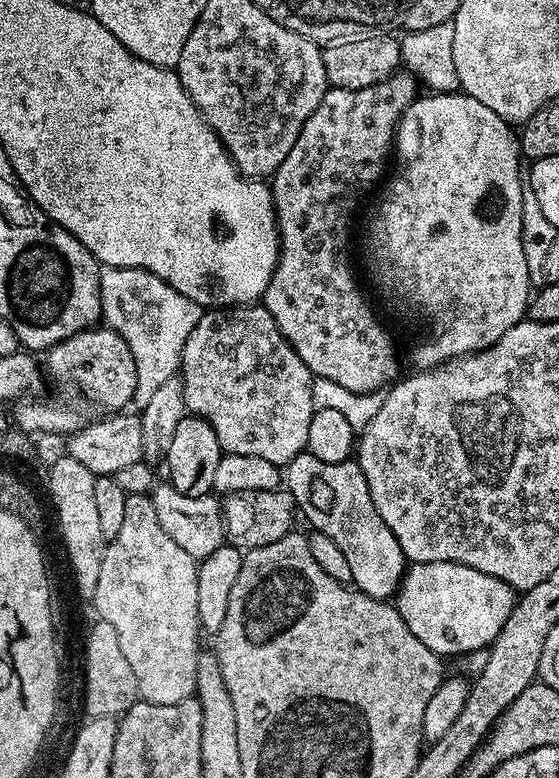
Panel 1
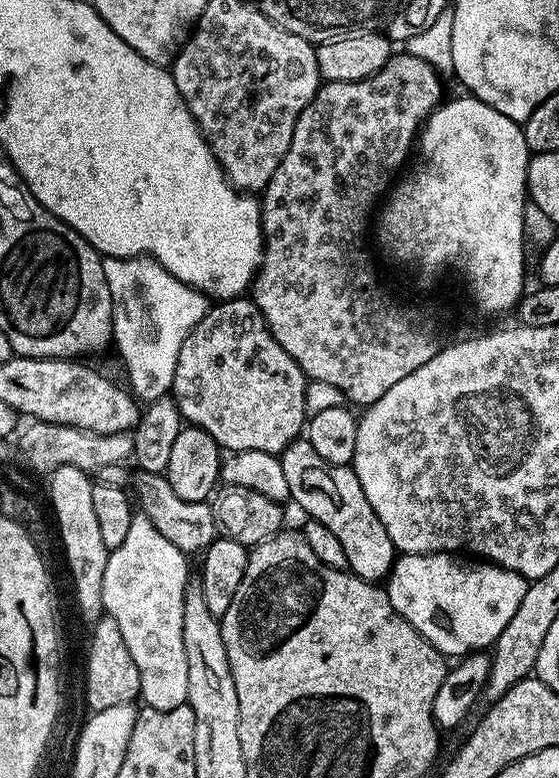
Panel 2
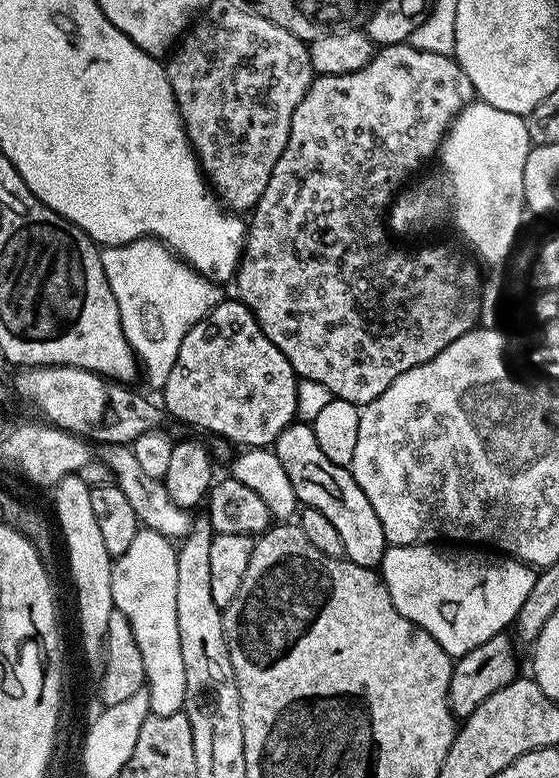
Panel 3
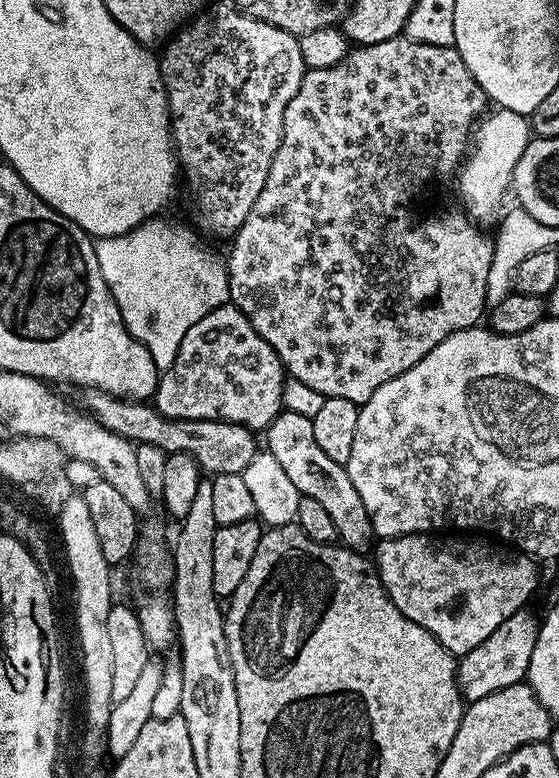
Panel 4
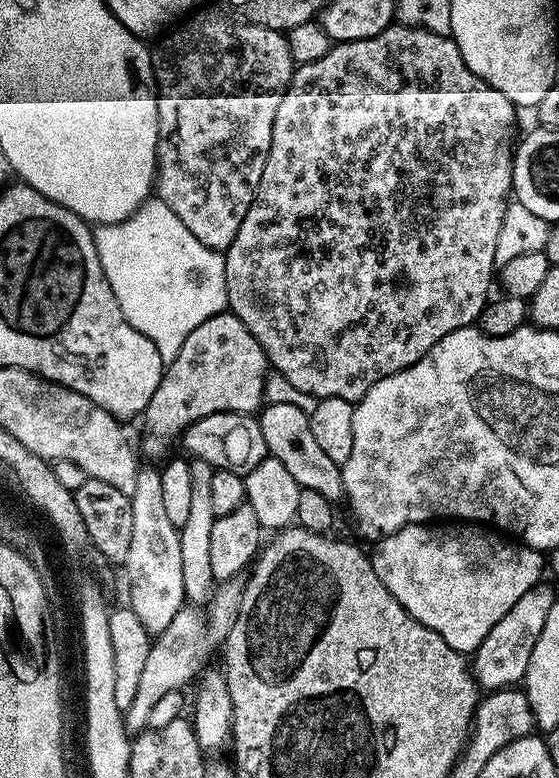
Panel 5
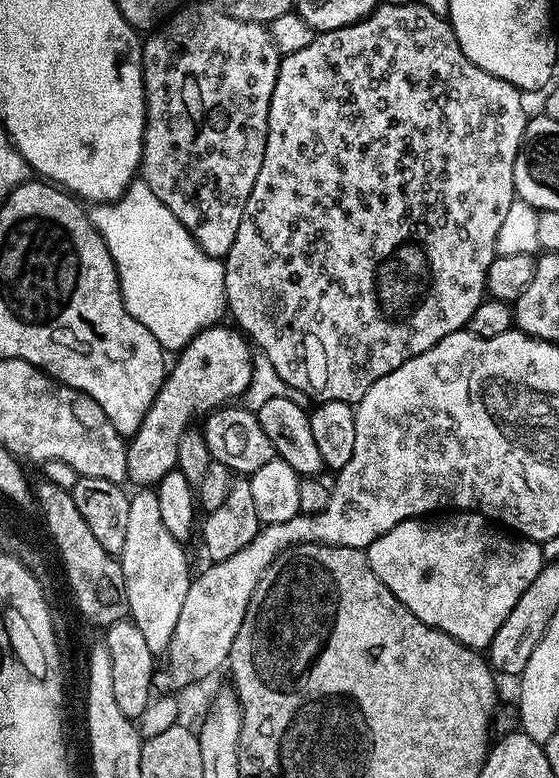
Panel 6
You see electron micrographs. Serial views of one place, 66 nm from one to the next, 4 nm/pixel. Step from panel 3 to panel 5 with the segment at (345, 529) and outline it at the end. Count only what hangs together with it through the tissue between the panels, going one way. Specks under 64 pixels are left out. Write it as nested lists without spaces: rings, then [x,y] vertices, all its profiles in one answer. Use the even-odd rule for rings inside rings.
[[[268,404],[259,413],[260,429],[262,438],[266,438],[271,459],[282,462],[286,470],[298,482],[301,488],[318,490],[322,498],[336,502],[344,495],[344,483],[340,473],[341,465],[330,462],[330,457],[318,447],[318,441],[310,430],[308,413],[298,410],[298,406],[289,404]]]

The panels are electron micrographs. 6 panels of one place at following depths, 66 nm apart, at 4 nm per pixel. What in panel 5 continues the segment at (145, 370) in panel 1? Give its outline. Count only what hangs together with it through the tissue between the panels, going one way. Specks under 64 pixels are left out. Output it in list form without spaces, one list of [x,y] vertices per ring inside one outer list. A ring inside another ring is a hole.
[[[149,198],[130,218],[117,224],[95,225],[92,237],[98,250],[98,262],[102,262],[106,282],[110,282],[110,290],[114,290],[114,298],[118,298],[126,322],[130,322],[138,334],[146,334],[146,338],[158,346],[158,354],[166,362],[178,358],[178,350],[182,350],[182,342],[186,342],[190,330],[198,330],[202,322],[228,308],[224,252],[198,242],[166,202]]]

